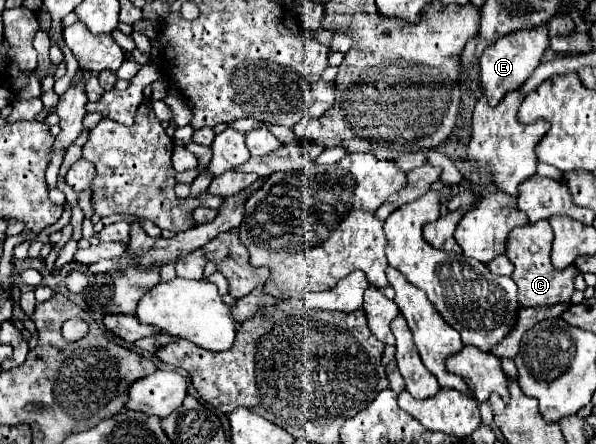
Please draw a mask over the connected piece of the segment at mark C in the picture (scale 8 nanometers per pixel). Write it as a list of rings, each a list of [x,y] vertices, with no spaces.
[[[539,220],[535,224],[525,224],[521,228],[511,230],[507,238],[507,248],[505,256],[511,260],[515,266],[513,270],[513,280],[519,286],[519,306],[553,306],[553,304],[569,304],[571,294],[575,292],[573,280],[579,274],[575,266],[557,270],[551,264],[551,240],[553,240],[553,230],[547,220]]]

